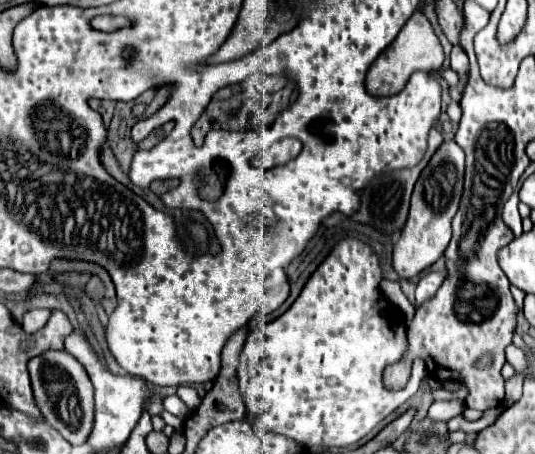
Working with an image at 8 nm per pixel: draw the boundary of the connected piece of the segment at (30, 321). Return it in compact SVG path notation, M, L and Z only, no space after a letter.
M33 309L33 311L29 311L27 315L25 315L25 319L23 319L23 323L21 323L21 327L27 331L27 333L37 333L39 329L45 327L45 323L47 323L47 319L49 319L49 315L51 315L51 311L49 309Z

